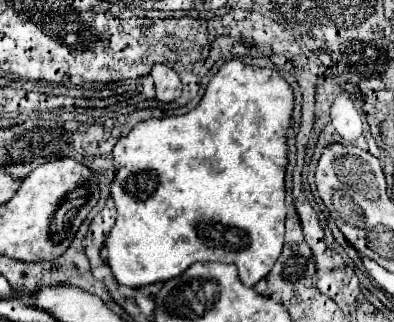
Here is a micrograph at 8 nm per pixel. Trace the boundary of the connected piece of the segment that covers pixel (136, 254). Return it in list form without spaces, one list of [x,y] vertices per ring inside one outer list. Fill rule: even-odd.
[[[230,60],[220,66],[220,70],[212,76],[208,82],[206,94],[200,100],[200,104],[190,110],[184,116],[174,118],[160,118],[160,120],[146,120],[136,124],[128,136],[120,138],[114,146],[114,158],[120,158],[120,168],[116,170],[114,182],[110,186],[110,196],[116,204],[118,216],[116,224],[110,230],[110,234],[104,238],[104,250],[106,250],[106,264],[110,266],[114,278],[122,286],[138,288],[148,286],[154,282],[164,282],[170,278],[180,276],[190,264],[194,262],[224,262],[234,264],[238,268],[240,280],[244,286],[252,288],[256,282],[268,276],[274,262],[278,260],[284,244],[284,218],[286,218],[286,206],[284,206],[284,166],[286,166],[286,128],[290,126],[290,114],[292,114],[292,102],[294,94],[286,80],[272,68],[258,68],[258,66],[246,66],[240,60]]]

